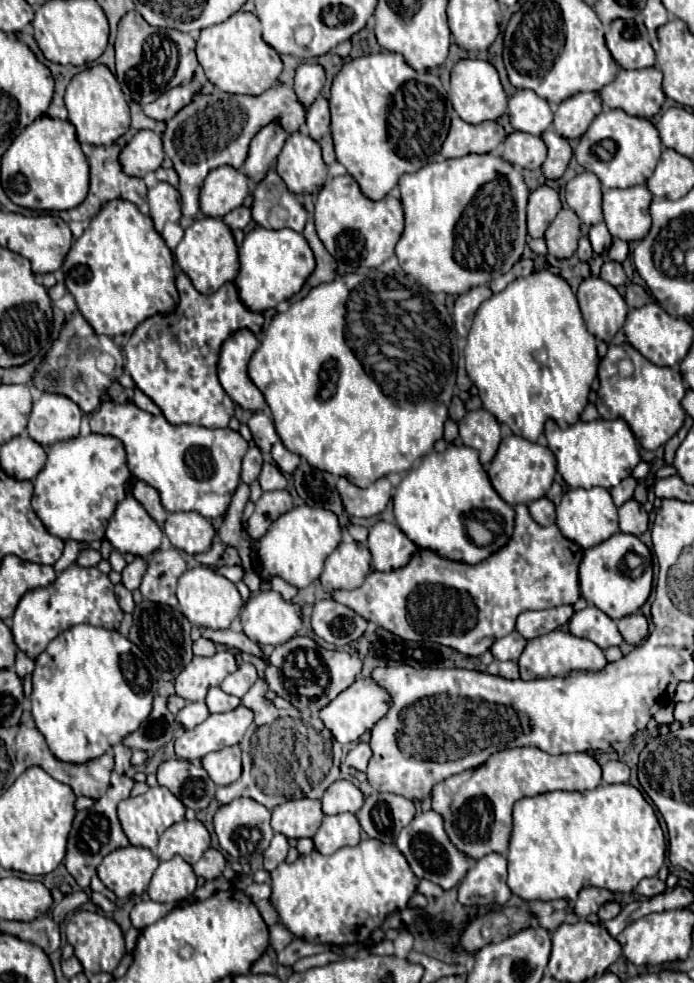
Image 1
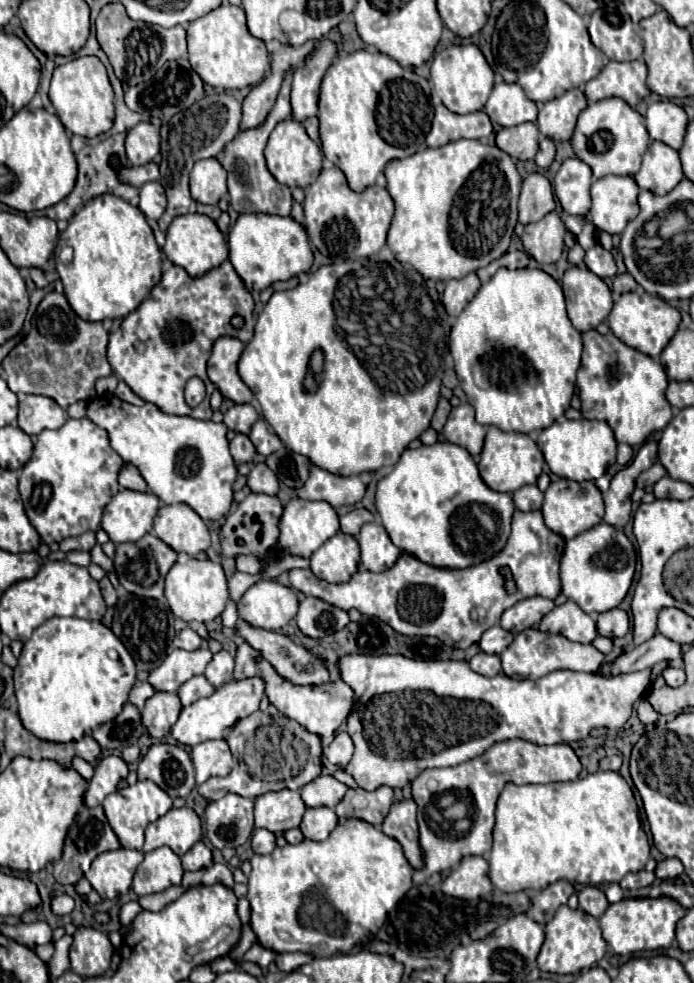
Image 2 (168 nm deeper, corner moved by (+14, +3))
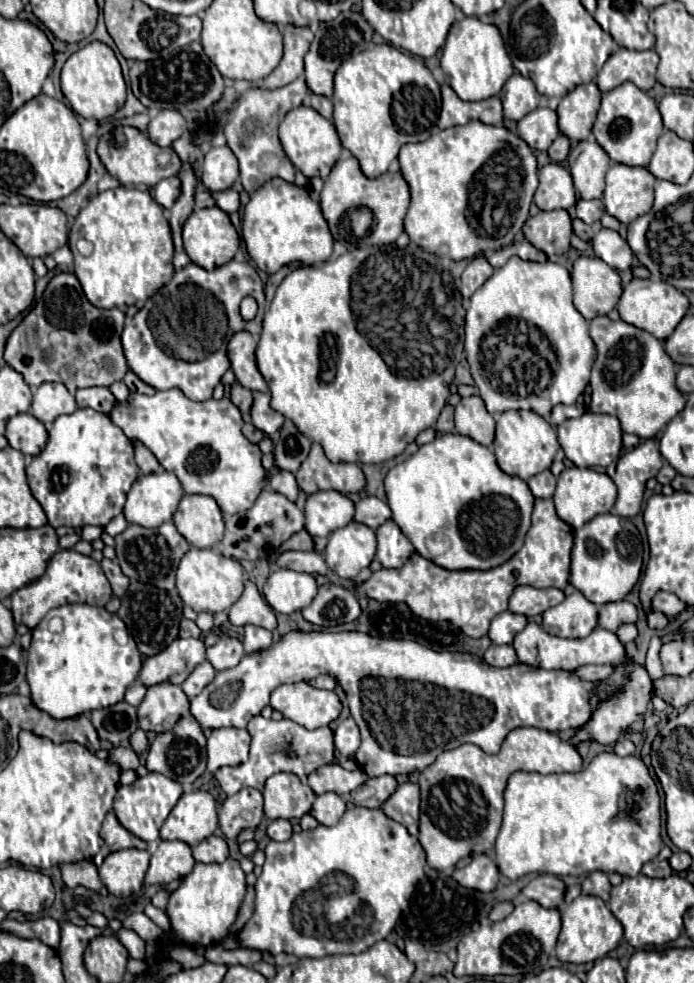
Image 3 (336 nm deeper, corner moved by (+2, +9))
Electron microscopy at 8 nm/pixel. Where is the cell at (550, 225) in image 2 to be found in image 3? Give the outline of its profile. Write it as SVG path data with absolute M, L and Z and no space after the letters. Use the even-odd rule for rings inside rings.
M551 210L551 212L539 212L535 216L529 216L523 226L523 234L527 242L543 250L547 256L559 256L567 252L571 246L569 238L573 230L571 230L569 212Z

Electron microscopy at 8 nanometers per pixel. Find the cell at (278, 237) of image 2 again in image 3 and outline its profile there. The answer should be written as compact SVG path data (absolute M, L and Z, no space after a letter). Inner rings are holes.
M273 178L251 194L241 222L249 256L257 268L267 274L275 274L281 266L291 262L325 262L333 252L333 236L329 232L327 220L321 214L319 202L311 198L307 188L285 182L283 178Z

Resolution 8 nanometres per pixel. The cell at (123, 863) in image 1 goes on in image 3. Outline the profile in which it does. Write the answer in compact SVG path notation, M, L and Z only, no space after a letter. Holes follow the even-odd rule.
M117 850L103 860L99 868L101 882L115 898L129 898L139 894L143 888L149 858L151 854L147 850Z

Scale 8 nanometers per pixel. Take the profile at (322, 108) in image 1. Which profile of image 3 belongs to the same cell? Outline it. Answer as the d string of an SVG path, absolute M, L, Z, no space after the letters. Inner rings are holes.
M347 10L347 12L341 12L335 20L321 24L317 28L311 48L305 56L305 80L307 80L309 90L331 98L333 96L333 74L341 66L341 62L347 60L349 54L353 52L353 48L357 48L357 46L359 46L359 50L367 50L373 46L373 28L363 18L361 12Z

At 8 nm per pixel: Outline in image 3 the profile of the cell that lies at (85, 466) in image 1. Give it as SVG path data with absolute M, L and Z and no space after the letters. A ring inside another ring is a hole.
M77 408L73 414L63 414L55 420L53 428L49 430L49 442L47 448L33 456L29 468L27 468L27 480L31 486L33 496L43 506L49 524L53 528L59 526L105 526L113 516L121 514L125 496L131 488L131 484L137 480L139 470L133 462L133 442L123 434L121 428L117 428L107 414L95 412L93 408Z

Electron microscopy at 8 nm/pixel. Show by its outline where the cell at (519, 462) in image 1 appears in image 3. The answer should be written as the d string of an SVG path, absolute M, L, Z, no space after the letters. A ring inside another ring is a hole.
M507 410L497 418L497 434L493 442L493 452L503 472L529 480L531 476L551 466L557 450L559 450L557 434L543 416L531 410Z

